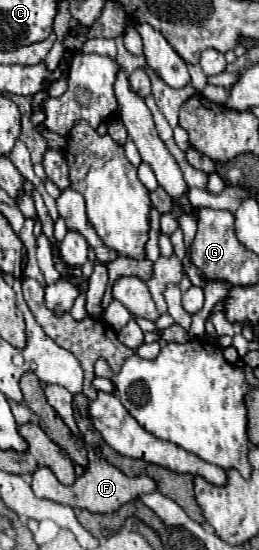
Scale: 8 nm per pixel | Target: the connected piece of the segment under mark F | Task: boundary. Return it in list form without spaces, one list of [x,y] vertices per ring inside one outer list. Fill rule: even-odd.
[[[89,449],[87,453],[88,465],[85,473],[81,477],[77,477],[77,481],[73,485],[63,485],[57,481],[55,473],[49,467],[39,467],[33,473],[33,493],[37,497],[43,499],[51,499],[63,505],[71,505],[71,507],[79,507],[79,509],[87,509],[91,513],[115,513],[121,505],[137,499],[143,493],[153,493],[157,491],[157,485],[151,477],[147,475],[139,475],[139,477],[127,477],[123,475],[117,467],[113,467],[111,463],[107,463],[105,459],[101,459],[93,449]]]

